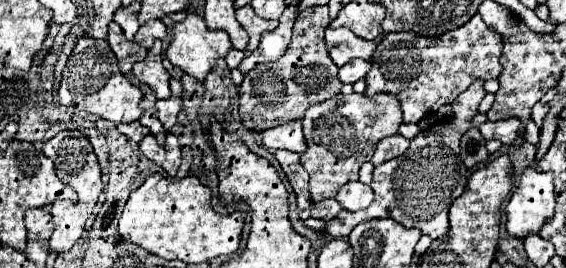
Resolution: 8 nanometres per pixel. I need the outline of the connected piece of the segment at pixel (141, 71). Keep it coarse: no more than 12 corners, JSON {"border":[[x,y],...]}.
{"border":[[161,40],[133,66],[139,82],[157,98],[171,96],[171,76],[161,62]]}

